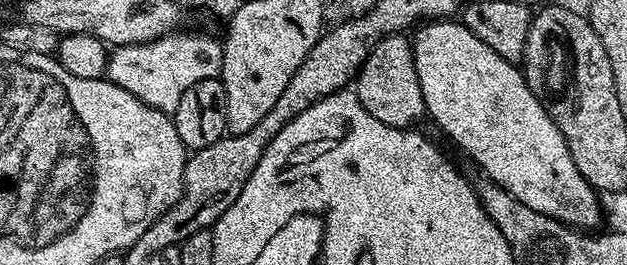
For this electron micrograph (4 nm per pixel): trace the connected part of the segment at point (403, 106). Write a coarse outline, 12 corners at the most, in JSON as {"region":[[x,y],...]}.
{"region":[[385,35],[353,80],[377,121],[424,118],[415,48]]}

